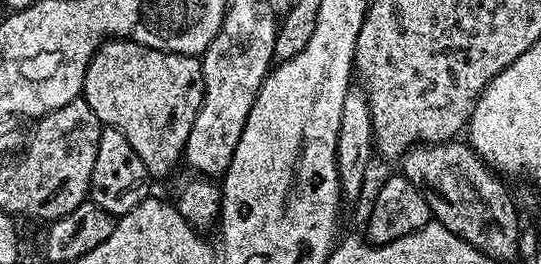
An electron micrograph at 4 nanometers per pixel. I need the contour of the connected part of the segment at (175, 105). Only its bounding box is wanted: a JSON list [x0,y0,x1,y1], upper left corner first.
[83,40,205,178]

